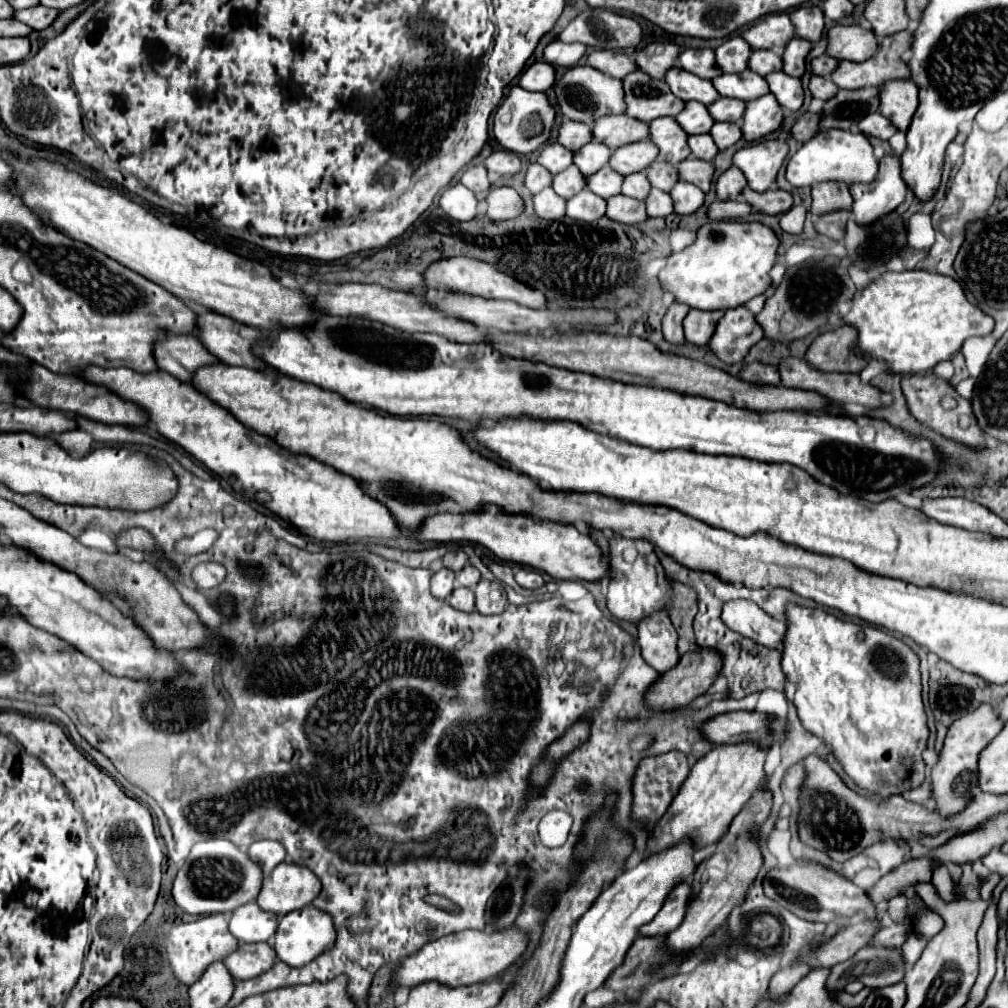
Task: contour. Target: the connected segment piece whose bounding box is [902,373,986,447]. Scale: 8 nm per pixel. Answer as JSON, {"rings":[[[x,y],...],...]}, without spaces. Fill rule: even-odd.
{"rings":[[[916,373],[912,377],[902,377],[902,391],[904,391],[904,397],[908,401],[910,413],[918,421],[930,425],[932,429],[936,429],[944,437],[954,439],[954,441],[960,441],[960,443],[966,443],[970,447],[984,447],[986,445],[984,443],[984,437],[982,437],[982,431],[980,431],[980,427],[976,423],[976,417],[972,413],[970,401],[964,399],[964,397],[960,397],[956,393],[956,389],[946,379],[940,379],[934,373],[926,373],[926,375]],[[944,397],[954,397],[956,399],[956,407],[954,409],[944,409],[942,407],[942,399]]]}

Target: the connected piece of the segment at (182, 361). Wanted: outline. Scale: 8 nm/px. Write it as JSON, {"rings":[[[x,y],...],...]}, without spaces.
{"rings":[[[162,335],[156,343],[154,357],[162,371],[168,371],[184,383],[192,383],[192,377],[200,367],[220,363],[196,337],[180,335]]]}

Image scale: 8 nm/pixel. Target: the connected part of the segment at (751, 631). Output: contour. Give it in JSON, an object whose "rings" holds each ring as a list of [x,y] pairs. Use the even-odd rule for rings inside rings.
{"rings":[[[728,601],[722,611],[722,621],[736,633],[764,645],[776,647],[786,635],[786,619],[774,619],[766,615],[752,601]]]}

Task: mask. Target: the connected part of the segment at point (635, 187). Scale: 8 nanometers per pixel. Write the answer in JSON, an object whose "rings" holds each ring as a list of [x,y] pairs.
{"rings":[[[632,173],[624,177],[624,185],[622,185],[622,193],[626,197],[634,197],[634,199],[646,199],[650,193],[652,185],[646,177],[646,173]]]}

